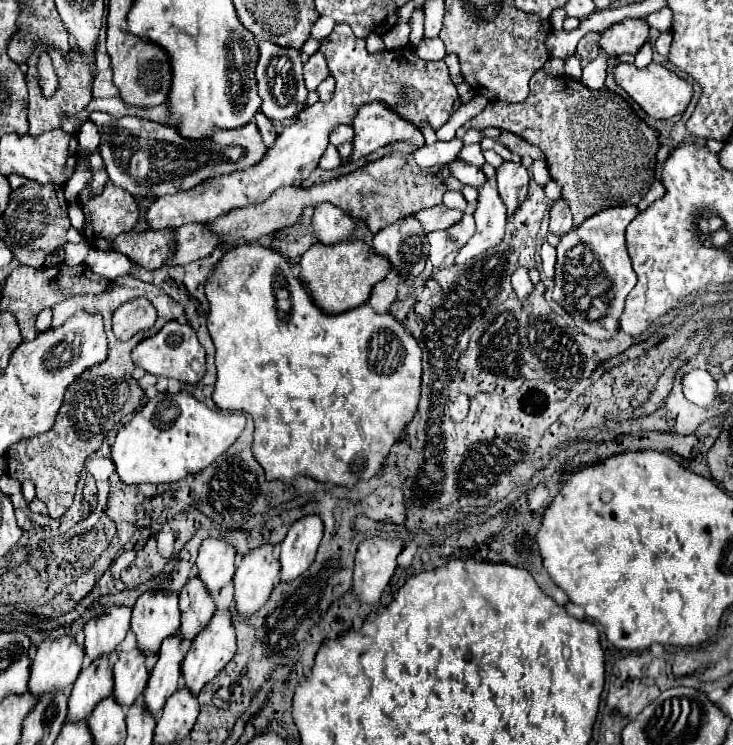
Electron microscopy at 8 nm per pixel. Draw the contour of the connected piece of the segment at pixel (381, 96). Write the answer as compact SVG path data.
M337 24L335 30L323 40L321 52L327 58L329 70L337 82L333 98L329 102L317 102L305 108L301 116L297 116L295 124L283 128L275 144L257 164L239 172L231 172L229 176L209 178L191 190L181 190L173 196L157 198L147 212L147 222L153 230L169 226L179 228L191 222L211 222L233 208L245 208L249 204L259 204L267 200L281 186L301 186L301 182L317 168L319 158L329 146L329 136L333 128L337 128L339 124L351 124L363 104L385 100L391 108L395 108L395 112L413 120L415 126L427 120L435 130L439 130L461 106L457 88L449 78L449 68L445 60L421 60L409 46L371 54L367 52L363 38L353 36L349 26Z

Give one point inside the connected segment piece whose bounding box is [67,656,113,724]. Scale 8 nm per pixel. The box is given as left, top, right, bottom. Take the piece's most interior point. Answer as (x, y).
(95, 683)

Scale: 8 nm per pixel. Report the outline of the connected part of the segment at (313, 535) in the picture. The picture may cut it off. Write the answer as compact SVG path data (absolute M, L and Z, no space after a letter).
M305 516L289 528L281 542L281 582L293 582L313 564L321 538L323 522L319 516Z

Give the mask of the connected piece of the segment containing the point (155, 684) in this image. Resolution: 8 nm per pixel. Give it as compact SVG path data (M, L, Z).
M181 634L173 636L169 640L165 640L165 644L161 644L159 650L159 660L151 672L149 684L143 692L143 702L145 708L155 716L163 710L165 700L177 692L179 686L179 676L181 676L181 662L183 662L183 654L179 650L181 644Z

